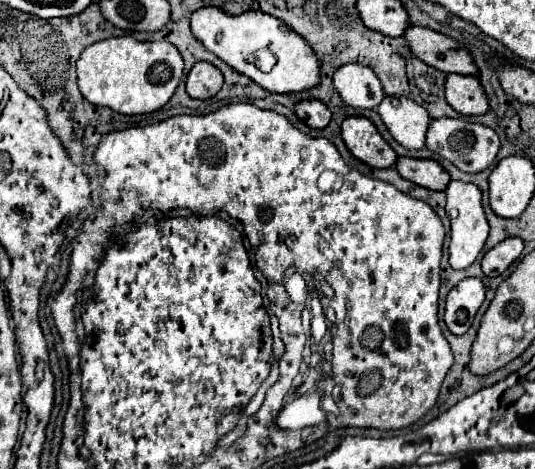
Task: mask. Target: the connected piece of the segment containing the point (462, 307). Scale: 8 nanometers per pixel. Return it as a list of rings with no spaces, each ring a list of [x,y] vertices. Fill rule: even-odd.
[[[464,278],[448,292],[444,320],[450,332],[460,336],[472,326],[474,316],[484,302],[484,292],[486,288],[480,278]]]

